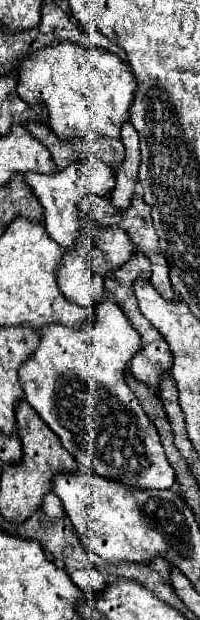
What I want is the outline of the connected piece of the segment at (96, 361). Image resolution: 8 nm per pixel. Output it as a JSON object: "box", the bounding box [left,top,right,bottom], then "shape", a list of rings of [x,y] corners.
{"box":[19,300,175,490],"shape":[[[103,300],[95,308],[95,322],[83,330],[65,328],[61,324],[45,326],[41,332],[41,342],[35,354],[21,366],[19,380],[25,390],[25,400],[35,408],[43,422],[59,436],[63,448],[73,454],[73,458],[85,466],[85,470],[99,474],[101,478],[111,478],[123,482],[125,486],[159,488],[169,490],[175,482],[175,472],[171,470],[159,434],[153,422],[147,418],[139,406],[135,394],[125,382],[131,358],[141,350],[139,332],[131,326],[121,308],[111,300]]]}

